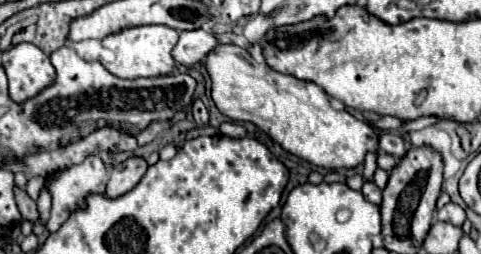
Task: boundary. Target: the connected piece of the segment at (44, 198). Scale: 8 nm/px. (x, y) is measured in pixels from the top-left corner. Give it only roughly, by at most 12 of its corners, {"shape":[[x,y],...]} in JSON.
{"shape":[[43,186],[39,192],[39,206],[41,220],[49,220],[51,208],[51,194],[49,188]]}

